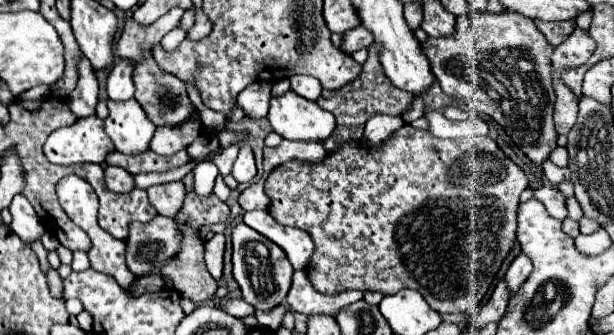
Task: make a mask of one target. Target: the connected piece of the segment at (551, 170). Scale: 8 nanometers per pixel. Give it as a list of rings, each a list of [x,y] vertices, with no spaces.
[[[545,160],[545,162],[543,162],[543,172],[545,172],[547,180],[549,180],[553,186],[559,186],[563,180],[569,180],[569,178],[571,178],[571,170],[569,170],[569,168],[559,168],[559,166],[555,166],[551,160]]]

